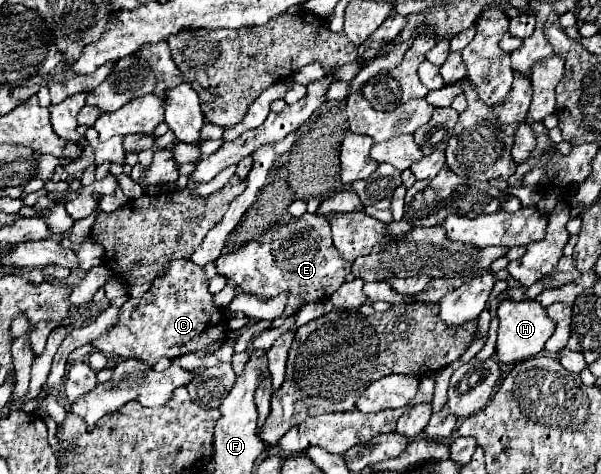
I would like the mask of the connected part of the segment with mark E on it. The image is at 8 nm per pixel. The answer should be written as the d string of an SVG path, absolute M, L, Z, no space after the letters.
M283 213L263 235L259 235L245 247L239 247L225 255L221 253L215 265L221 267L219 271L227 275L233 285L239 285L243 293L255 295L259 299L271 299L281 293L289 293L283 315L271 321L273 329L281 327L283 321L295 315L305 303L329 299L351 273L351 263L341 259L333 247L329 221L311 213L305 213L301 217Z

